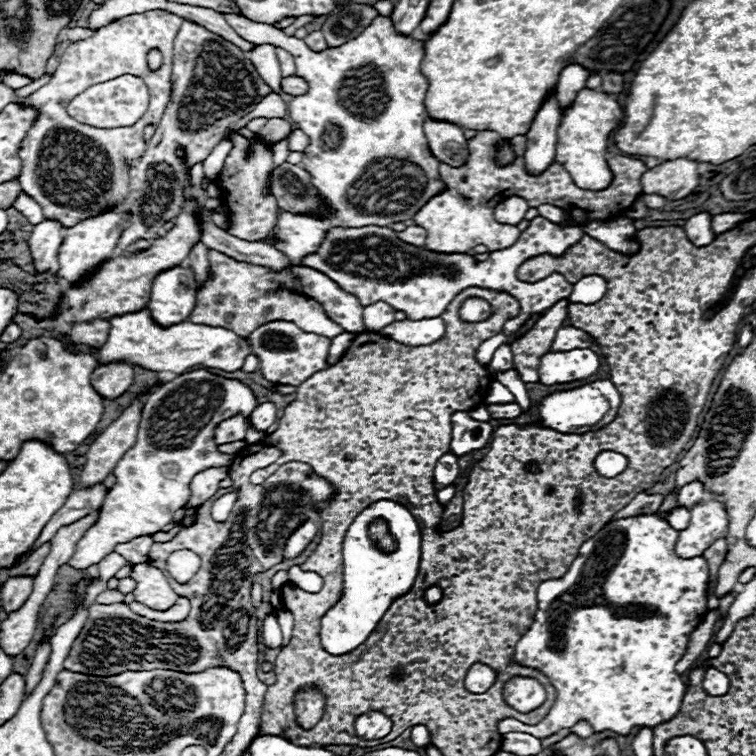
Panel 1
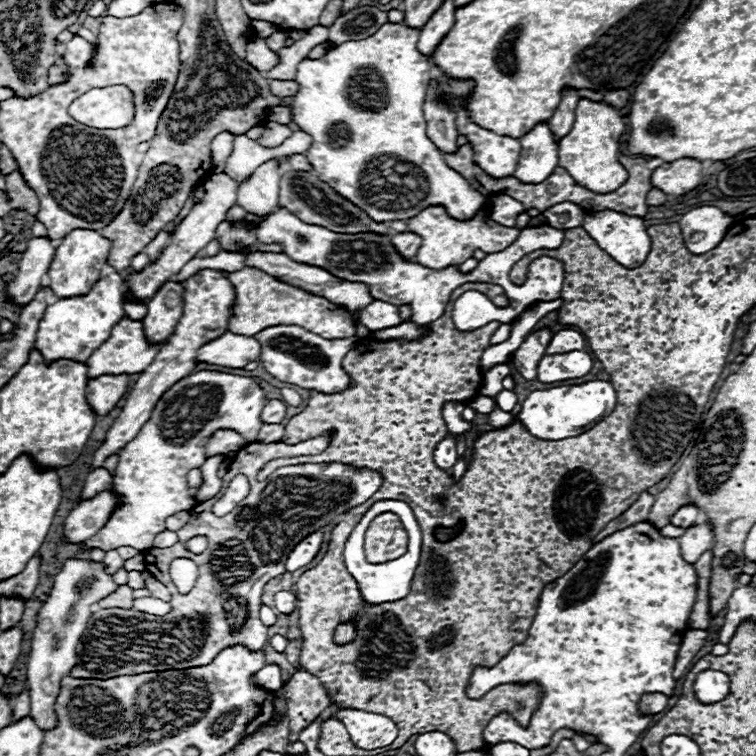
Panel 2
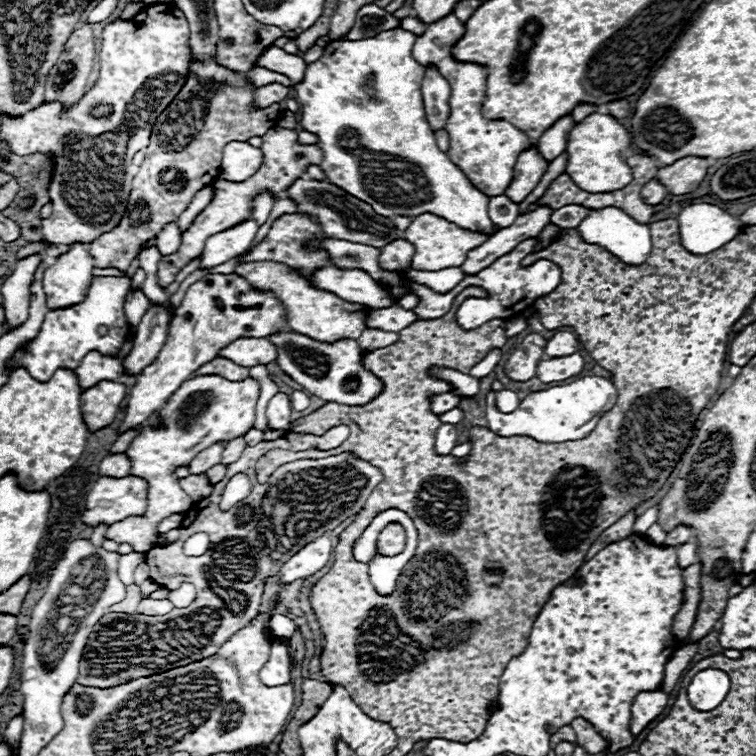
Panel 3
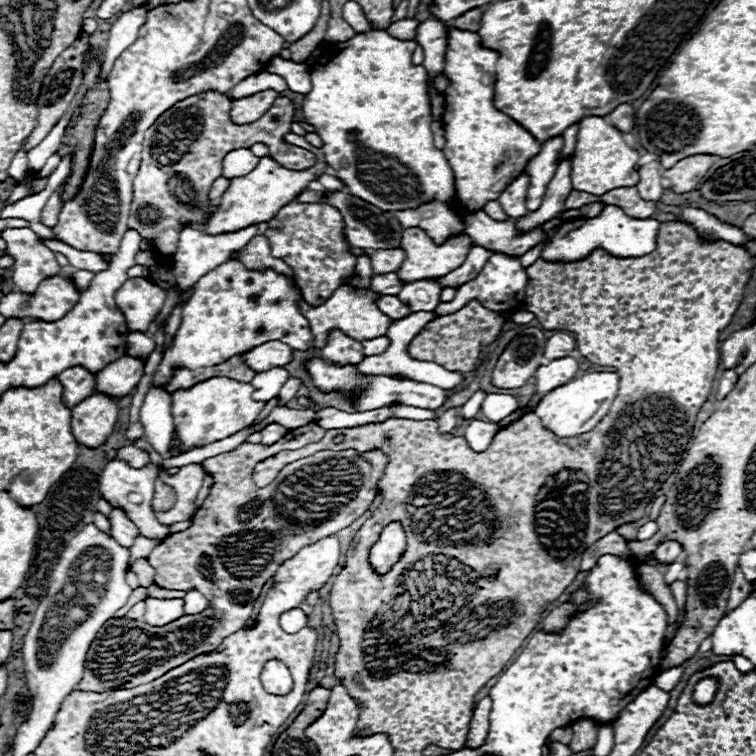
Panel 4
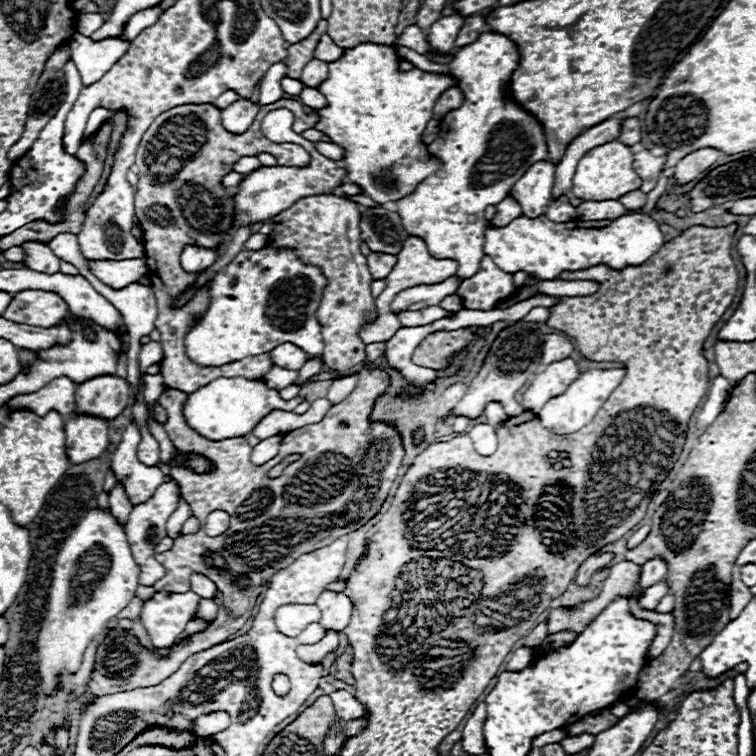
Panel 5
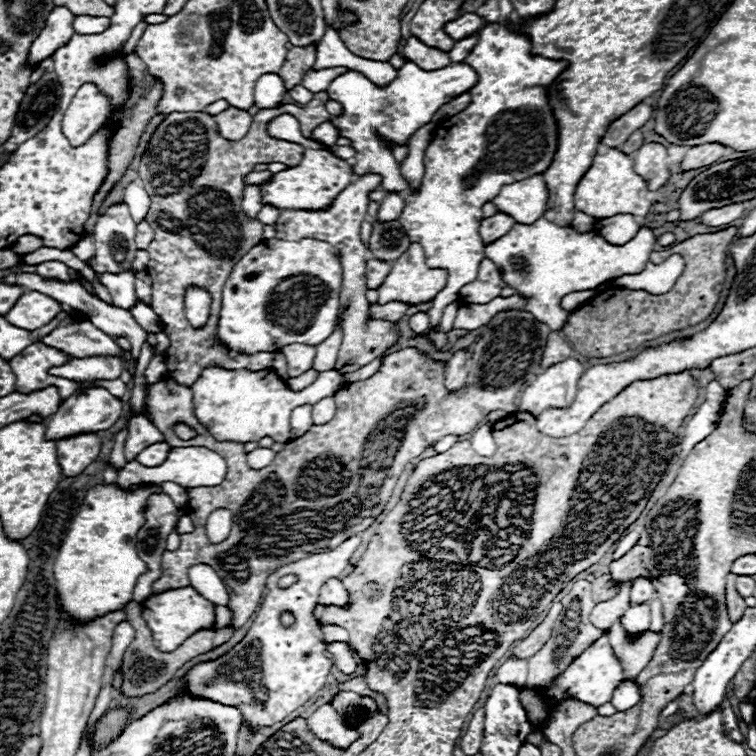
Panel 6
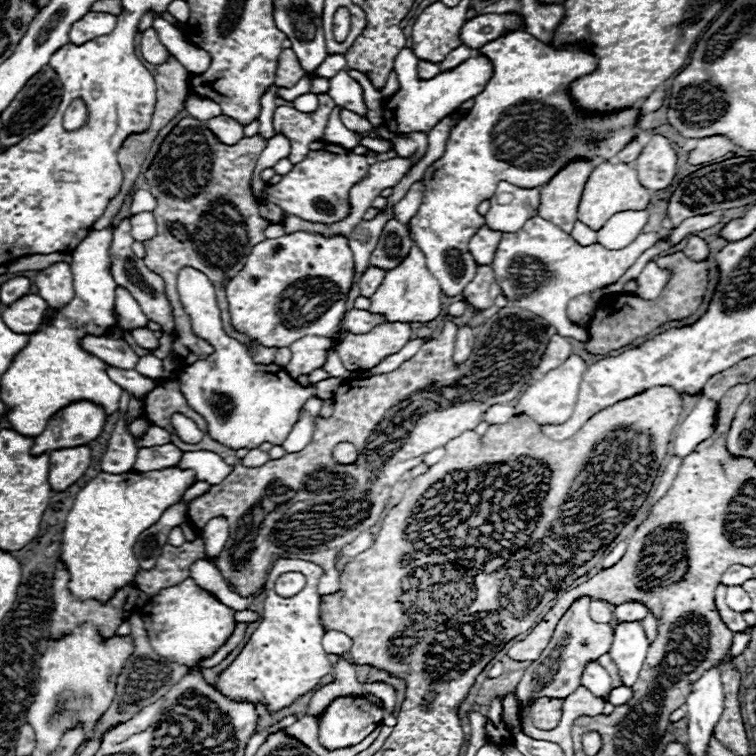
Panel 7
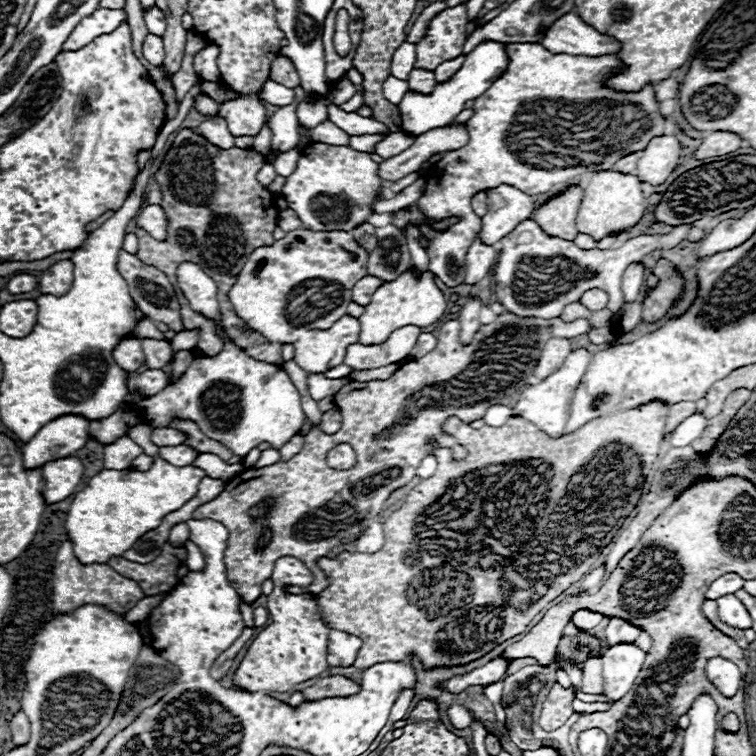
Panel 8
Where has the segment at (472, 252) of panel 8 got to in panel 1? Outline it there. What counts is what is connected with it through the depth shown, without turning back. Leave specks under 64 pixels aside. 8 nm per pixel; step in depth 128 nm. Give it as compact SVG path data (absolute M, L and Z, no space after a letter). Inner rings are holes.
M556 90L548 94L540 110L534 116L530 130L526 132L526 168L532 174L540 174L554 162L556 154L556 130L560 124L560 106L556 100Z

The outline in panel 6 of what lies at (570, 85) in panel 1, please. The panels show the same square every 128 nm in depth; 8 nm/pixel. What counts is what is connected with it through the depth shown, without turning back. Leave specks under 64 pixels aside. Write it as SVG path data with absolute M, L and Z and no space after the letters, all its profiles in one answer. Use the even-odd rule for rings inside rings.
M542 174L524 178L516 184L508 184L500 190L496 200L492 200L498 206L498 212L506 212L514 216L520 224L532 224L546 212L546 182Z

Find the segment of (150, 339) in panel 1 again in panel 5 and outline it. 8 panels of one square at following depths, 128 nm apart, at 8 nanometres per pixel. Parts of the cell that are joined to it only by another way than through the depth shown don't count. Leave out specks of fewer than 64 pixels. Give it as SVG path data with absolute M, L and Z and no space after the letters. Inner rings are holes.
M284 342L284 344L278 344L274 350L270 350L270 360L272 364L278 364L282 368L288 368L288 370L298 370L304 366L308 354L302 352L298 346L290 344L290 342ZM68 376L54 378L50 384L40 388L38 392L24 394L24 396L14 396L8 400L10 406L14 408L30 408L38 416L48 414L50 410L58 410L60 414L70 414L74 412L74 394L76 394L78 384L72 382Z

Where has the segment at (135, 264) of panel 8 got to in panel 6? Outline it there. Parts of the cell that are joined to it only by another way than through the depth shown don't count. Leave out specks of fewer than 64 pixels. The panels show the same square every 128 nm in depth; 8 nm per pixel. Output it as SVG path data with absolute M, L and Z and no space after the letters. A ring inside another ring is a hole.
M124 202L112 204L104 214L98 216L94 230L84 234L82 240L74 244L72 252L82 262L88 262L96 272L122 272L126 268L132 268L134 252L138 250L134 244L134 234L136 234L136 222L130 218L128 206ZM138 272L134 286L136 286L136 296L140 300L146 300L146 304L150 304L152 302L152 280L150 280L150 276L146 272Z

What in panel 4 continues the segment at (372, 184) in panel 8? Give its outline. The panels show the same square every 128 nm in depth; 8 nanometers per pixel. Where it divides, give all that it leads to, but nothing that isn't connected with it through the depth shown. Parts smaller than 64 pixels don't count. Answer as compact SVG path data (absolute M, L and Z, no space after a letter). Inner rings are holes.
M316 148L316 158L318 158L318 162L308 170L288 170L288 168L280 166L270 156L260 158L258 166L248 176L230 180L230 186L226 188L226 192L222 196L222 204L208 218L204 232L206 234L236 232L236 230L242 230L242 228L246 228L250 224L272 220L282 206L290 204L310 184L310 180L316 180L322 172L326 172L326 162L324 162L322 148Z

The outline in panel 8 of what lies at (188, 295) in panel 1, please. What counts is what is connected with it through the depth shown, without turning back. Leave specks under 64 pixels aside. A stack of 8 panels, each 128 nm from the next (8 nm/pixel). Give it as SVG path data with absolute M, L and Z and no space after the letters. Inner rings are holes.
M64 414L48 422L30 442L22 446L24 466L36 468L50 460L76 454L90 440L88 426L90 420L80 414Z

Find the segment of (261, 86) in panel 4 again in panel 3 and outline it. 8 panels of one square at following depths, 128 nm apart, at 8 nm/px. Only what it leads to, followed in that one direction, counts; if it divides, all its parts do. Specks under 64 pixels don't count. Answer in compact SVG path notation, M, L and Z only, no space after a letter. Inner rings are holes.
M254 68L248 72L248 76L252 78L252 82L260 88L260 86L266 86L266 84L272 84L272 82L278 82L278 84L286 84L290 86L290 78L284 76L284 74L278 74L278 72L270 72L266 68Z

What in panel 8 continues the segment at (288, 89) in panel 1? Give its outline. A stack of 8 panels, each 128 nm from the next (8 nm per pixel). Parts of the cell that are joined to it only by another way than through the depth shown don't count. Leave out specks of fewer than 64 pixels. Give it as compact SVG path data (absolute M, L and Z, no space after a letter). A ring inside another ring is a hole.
M220 116L216 118L210 118L210 120L204 120L196 132L200 132L202 136L206 136L212 144L216 144L218 148L232 148L234 146L234 136L230 136L230 130L228 130L228 124L226 120L222 120Z

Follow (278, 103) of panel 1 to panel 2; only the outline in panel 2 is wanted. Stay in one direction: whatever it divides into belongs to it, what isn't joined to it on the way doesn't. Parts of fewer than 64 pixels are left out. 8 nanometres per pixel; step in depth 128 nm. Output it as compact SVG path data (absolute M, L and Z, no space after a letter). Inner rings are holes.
M270 106L266 110L266 120L274 120L274 122L280 122L280 124L290 124L292 122L290 108L288 106ZM222 132L212 140L212 146L210 146L212 148L212 174L224 172L226 160L232 154L232 142L234 142L234 136L228 132Z

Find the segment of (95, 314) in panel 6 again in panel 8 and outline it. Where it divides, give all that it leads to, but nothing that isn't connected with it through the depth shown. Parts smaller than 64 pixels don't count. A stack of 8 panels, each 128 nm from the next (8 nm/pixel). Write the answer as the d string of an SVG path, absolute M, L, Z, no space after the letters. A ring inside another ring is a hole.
M142 338L142 348L146 352L146 362L148 369L162 369L164 364L168 364L172 356L172 348L166 340L154 340L154 338Z

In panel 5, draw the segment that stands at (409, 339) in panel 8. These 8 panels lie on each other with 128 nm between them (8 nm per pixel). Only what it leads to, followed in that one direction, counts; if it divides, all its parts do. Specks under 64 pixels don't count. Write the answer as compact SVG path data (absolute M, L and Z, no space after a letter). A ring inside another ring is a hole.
M308 196L292 204L288 210L272 218L272 232L268 234L272 248L288 248L304 264L314 264L326 278L326 288L318 308L318 322L324 336L324 364L332 370L350 370L366 358L366 344L358 338L358 328L374 310L370 294L372 276L368 272L366 256L360 252L360 208L356 202L340 196Z

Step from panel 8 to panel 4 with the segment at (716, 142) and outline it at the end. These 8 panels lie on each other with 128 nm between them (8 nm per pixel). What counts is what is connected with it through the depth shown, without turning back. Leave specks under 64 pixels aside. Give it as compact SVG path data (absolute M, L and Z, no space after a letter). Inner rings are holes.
M698 154L698 156L688 156L680 162L676 162L670 170L664 170L664 178L668 178L672 182L672 192L676 194L684 194L694 190L700 180L704 178L704 174L708 172L708 168L712 166L712 158L710 154Z

